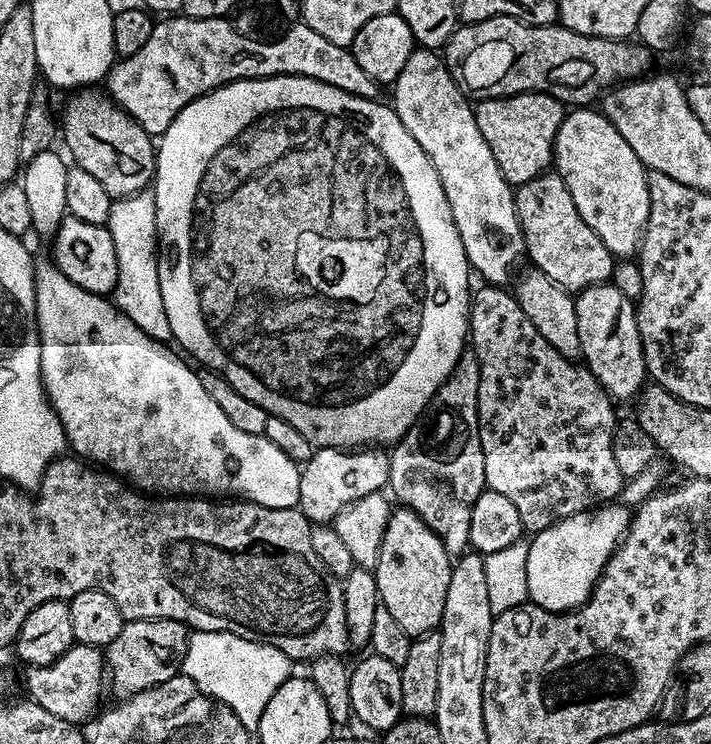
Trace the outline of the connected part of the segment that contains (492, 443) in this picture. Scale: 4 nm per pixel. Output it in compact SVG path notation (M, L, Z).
M480 286L484 288L475 289L470 300L470 348L476 353L478 366L480 367L480 381L478 382L478 430L480 431L480 445L482 454L486 462L485 485L491 491L502 494L505 498L510 498L514 506L518 509L518 518L522 518L525 529L529 533L535 534L549 527L557 520L562 520L567 516L573 516L580 511L606 505L615 501L619 497L621 488L624 487L626 479L618 470L618 465L614 462L614 454L611 450L611 438L615 432L618 414L617 405L614 403L608 392L596 379L591 370L583 363L576 360L568 360L538 330L534 330L534 322L522 314L522 306L518 306L515 295L504 286Z

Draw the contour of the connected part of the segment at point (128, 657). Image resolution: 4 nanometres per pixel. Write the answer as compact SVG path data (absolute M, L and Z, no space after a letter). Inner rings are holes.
M130 620L106 649L106 680L116 698L127 698L155 684L174 678L181 671L188 649L190 629L177 620Z

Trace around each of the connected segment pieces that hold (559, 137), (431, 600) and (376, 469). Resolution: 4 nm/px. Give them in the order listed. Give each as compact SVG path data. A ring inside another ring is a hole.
M576 106L565 115L562 126L558 126L558 134L554 138L554 146L552 147L552 158L554 161L554 171L557 176L562 178L562 182L566 182L566 190L570 190L570 198L574 198L574 206L578 206L578 214L582 214L582 222L586 222L586 226L590 226L590 230L594 230L594 234L598 234L598 238L602 238L602 242L606 246L606 250L610 250L613 257L616 258L632 258L637 255L640 247L640 237L644 235L644 227L648 221L650 214L650 192L648 190L648 172L644 163L638 158L638 154L634 154L634 150L630 150L630 145L626 142L626 138L622 138L622 134L618 134L618 130L604 117L603 111L597 110L592 106Z
M403 506L392 509L386 530L382 534L382 546L375 566L376 581L380 591L380 603L406 630L410 637L421 636L439 629L442 610L446 610L446 590L450 586L453 557L446 546L417 518L415 512Z
M365 446L355 450L316 448L300 469L300 513L313 525L331 525L343 508L358 498L388 488L389 453L380 446Z

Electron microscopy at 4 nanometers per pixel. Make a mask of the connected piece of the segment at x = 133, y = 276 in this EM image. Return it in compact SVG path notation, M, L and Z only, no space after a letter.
M145 190L132 196L113 199L108 215L107 228L114 238L114 250L118 254L118 274L114 289L114 303L125 312L146 334L161 342L171 337L170 322L166 318L166 306L162 302L162 290L158 278L158 233L156 231L156 194Z

